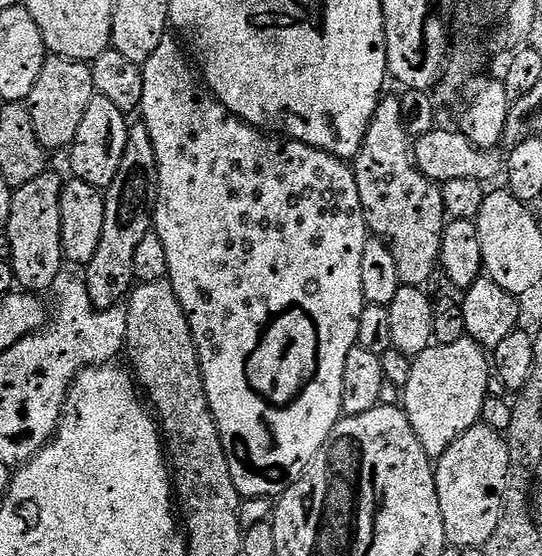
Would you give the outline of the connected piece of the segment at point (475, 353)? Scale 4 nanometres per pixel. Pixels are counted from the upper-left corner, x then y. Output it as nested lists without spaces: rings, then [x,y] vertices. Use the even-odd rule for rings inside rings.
[[[465,339],[439,351],[429,351],[413,364],[412,378],[402,389],[402,408],[425,447],[454,444],[467,429],[475,427],[488,397],[490,357],[483,348]]]

